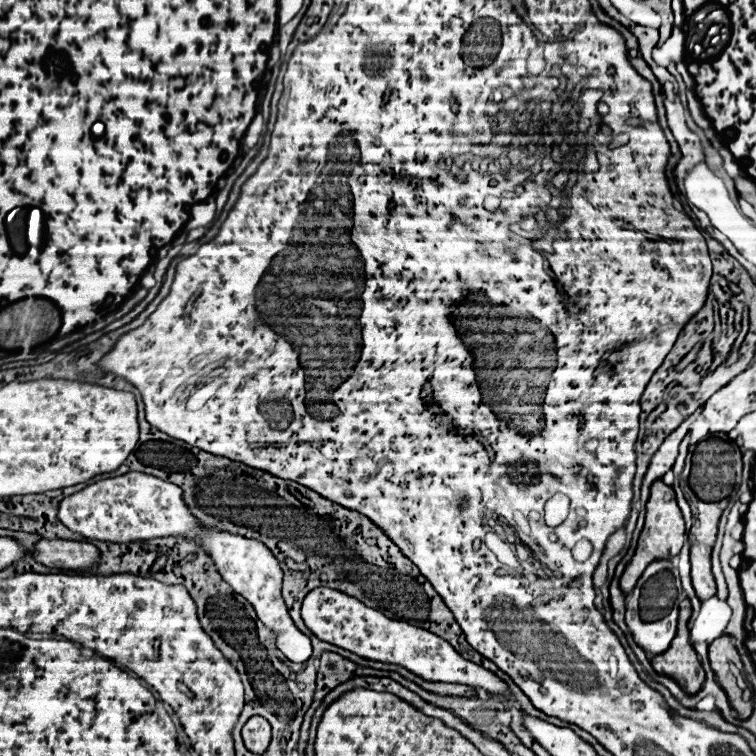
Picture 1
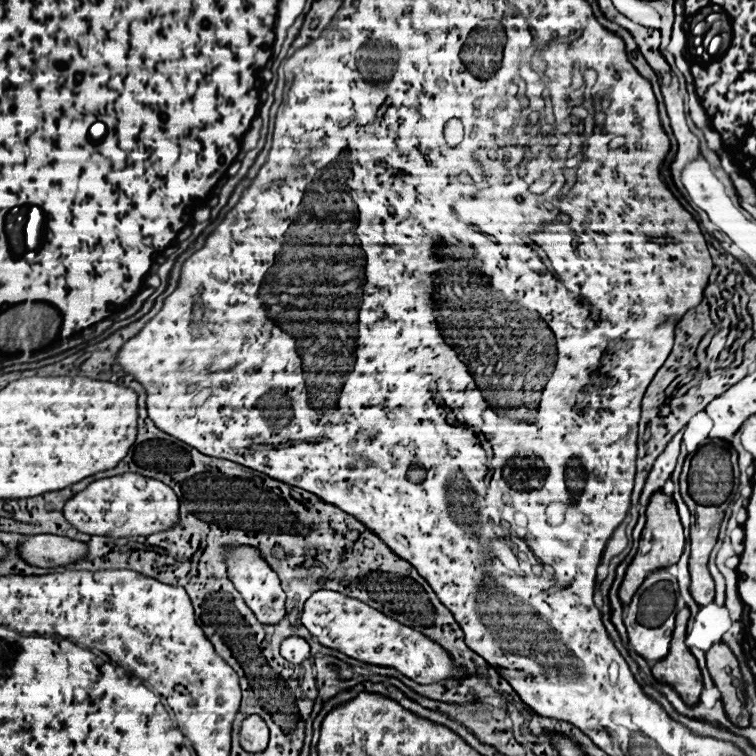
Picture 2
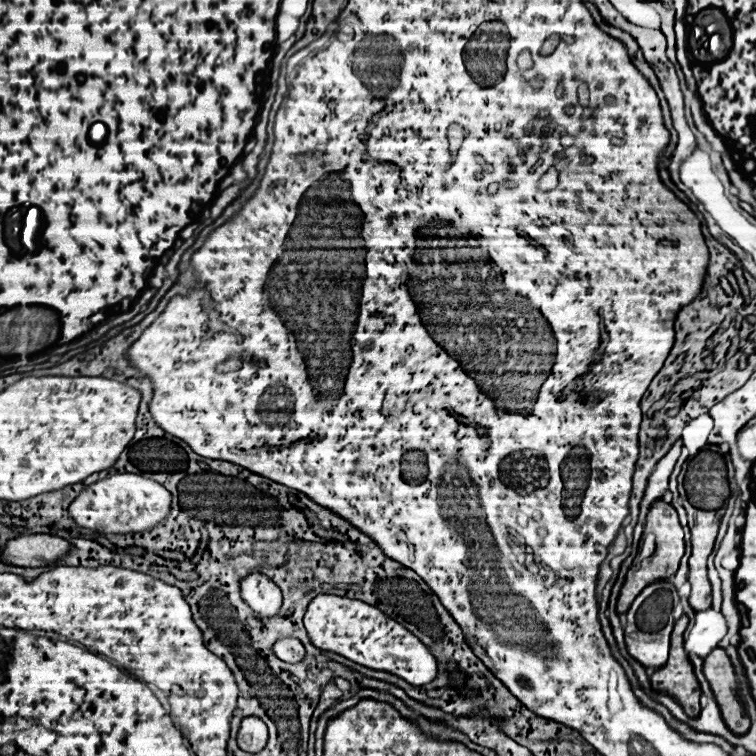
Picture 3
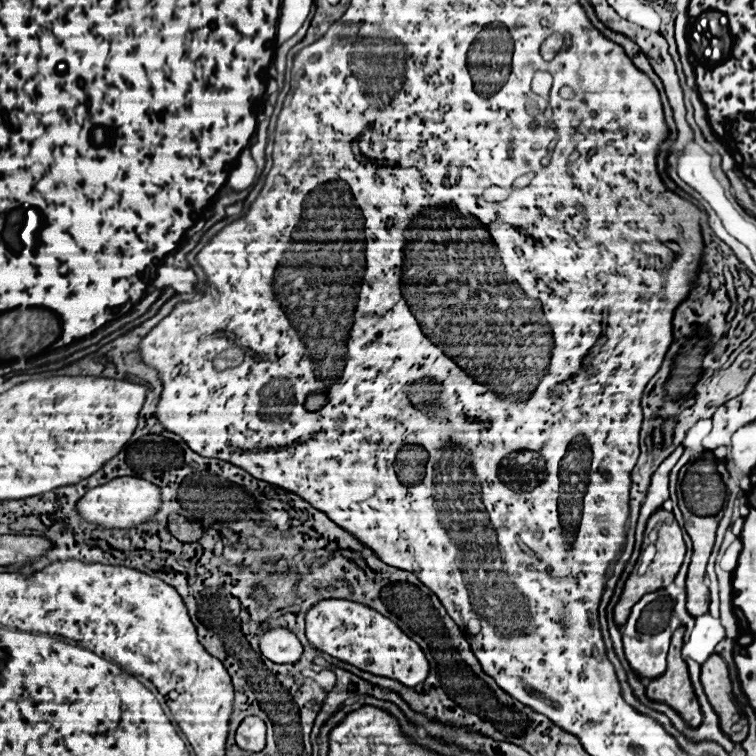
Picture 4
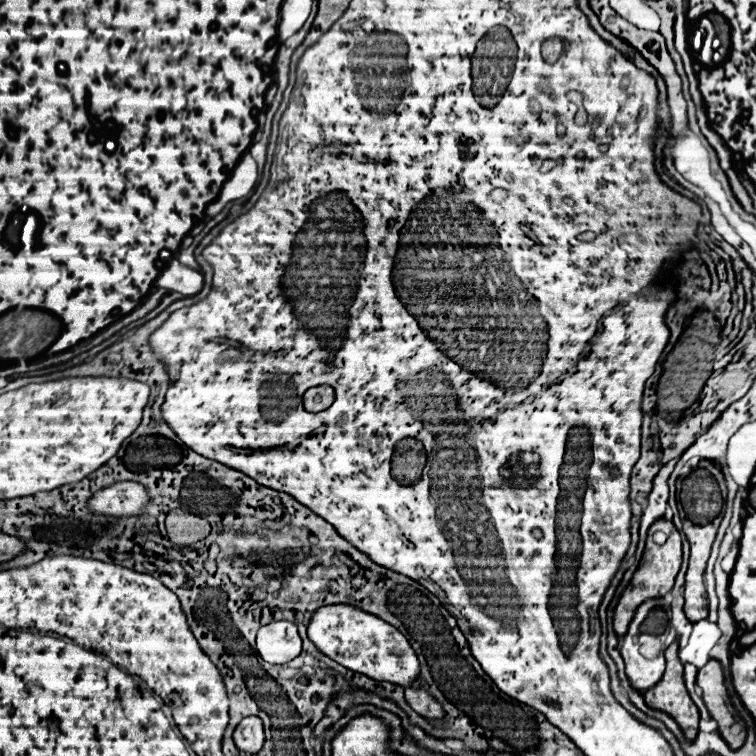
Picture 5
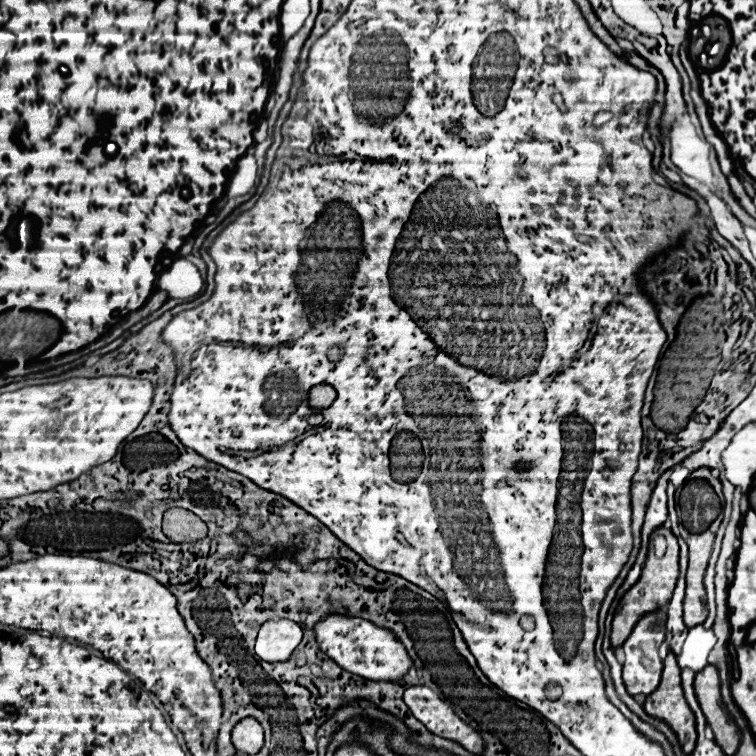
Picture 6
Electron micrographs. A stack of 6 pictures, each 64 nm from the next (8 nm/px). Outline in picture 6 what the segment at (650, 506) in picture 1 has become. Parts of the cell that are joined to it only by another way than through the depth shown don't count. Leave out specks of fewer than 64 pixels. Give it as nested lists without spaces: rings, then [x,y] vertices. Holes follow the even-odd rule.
[[[658,526],[652,536],[666,536],[666,542],[668,542],[668,548],[664,552],[662,558],[656,558],[652,554],[652,548],[648,552],[648,558],[644,562],[644,568],[642,568],[642,574],[638,578],[638,582],[624,594],[624,598],[620,600],[618,608],[616,608],[616,614],[614,614],[614,622],[612,622],[612,648],[618,648],[620,644],[624,644],[628,632],[632,632],[632,624],[636,624],[636,620],[640,620],[640,612],[650,612],[652,608],[660,608],[662,604],[666,604],[670,598],[672,598],[672,592],[674,592],[674,584],[676,584],[676,578],[678,578],[678,538],[672,534],[672,530],[664,528],[664,526]]]

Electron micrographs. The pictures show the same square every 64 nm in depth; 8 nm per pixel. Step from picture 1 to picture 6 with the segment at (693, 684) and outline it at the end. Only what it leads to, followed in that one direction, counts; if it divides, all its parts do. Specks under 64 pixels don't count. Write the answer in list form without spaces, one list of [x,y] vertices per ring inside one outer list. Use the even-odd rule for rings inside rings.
[[[668,652],[664,658],[664,672],[658,688],[646,696],[644,708],[650,716],[666,720],[684,748],[684,752],[692,752],[696,744],[696,718],[690,706],[686,704],[682,682],[680,682],[680,666],[676,662],[674,652]]]

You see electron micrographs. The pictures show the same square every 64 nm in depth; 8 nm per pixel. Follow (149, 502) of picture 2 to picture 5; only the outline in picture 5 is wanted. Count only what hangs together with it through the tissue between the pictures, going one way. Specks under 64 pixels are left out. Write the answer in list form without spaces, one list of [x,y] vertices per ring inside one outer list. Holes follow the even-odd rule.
[[[124,480],[98,490],[92,498],[88,498],[88,508],[98,516],[122,520],[140,516],[148,502],[148,488],[144,484]]]

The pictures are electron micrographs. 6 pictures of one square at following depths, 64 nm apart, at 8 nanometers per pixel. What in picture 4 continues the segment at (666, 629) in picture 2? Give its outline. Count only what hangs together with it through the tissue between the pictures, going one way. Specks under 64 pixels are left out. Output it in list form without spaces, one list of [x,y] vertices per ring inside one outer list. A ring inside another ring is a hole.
[[[646,594],[642,600],[636,602],[636,606],[632,608],[628,622],[622,630],[622,640],[624,640],[624,654],[626,660],[630,662],[630,666],[634,668],[634,672],[642,678],[656,678],[664,672],[666,668],[666,654],[668,654],[668,646],[670,646],[670,628],[654,634],[654,636],[644,636],[640,632],[632,632],[636,626],[634,622],[640,616],[640,608],[644,608],[648,604],[648,596]]]

